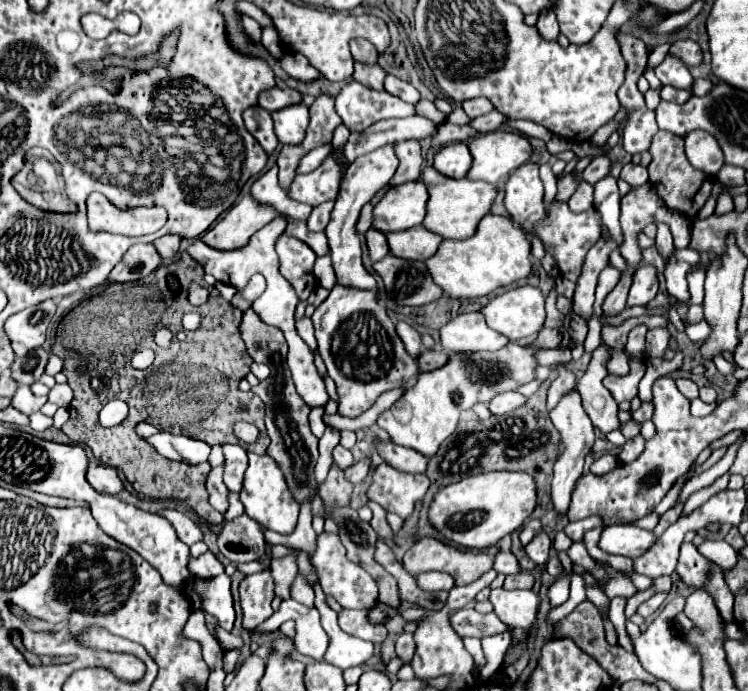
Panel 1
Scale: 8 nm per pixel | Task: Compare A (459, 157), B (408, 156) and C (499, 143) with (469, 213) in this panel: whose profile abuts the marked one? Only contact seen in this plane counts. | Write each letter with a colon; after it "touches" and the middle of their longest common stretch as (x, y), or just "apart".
A: touches (447, 175)
B: touches (421, 171)
C: touches (480, 180)

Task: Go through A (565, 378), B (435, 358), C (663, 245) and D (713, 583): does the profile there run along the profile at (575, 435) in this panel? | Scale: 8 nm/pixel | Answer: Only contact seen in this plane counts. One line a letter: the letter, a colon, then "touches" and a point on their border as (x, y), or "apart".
A: touches (563, 394)
B: apart
C: apart
D: apart

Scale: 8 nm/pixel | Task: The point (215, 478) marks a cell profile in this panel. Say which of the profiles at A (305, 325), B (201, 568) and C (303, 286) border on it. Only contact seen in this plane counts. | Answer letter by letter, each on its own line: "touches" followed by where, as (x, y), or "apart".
A: apart
B: apart
C: apart

